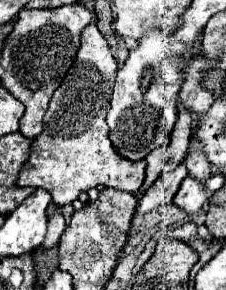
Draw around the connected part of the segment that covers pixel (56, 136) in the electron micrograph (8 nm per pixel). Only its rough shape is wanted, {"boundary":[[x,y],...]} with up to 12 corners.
{"boundary":[[95,27],[53,93],[19,173],[63,207],[137,193],[145,161],[113,151],[117,61]]}

